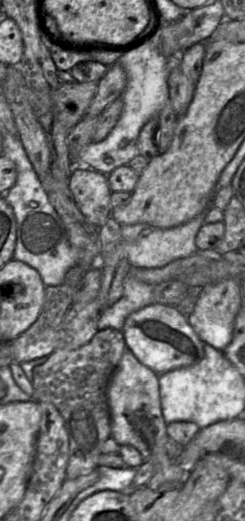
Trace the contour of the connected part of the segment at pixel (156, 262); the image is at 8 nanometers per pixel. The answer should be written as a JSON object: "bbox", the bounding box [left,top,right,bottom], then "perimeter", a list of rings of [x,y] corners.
{"bbox":[122,212,206,268],"perimeter":[[[202,212],[190,221],[179,226],[161,229],[146,223],[122,225],[122,239],[126,255],[132,268],[162,268],[169,263],[187,258],[199,250],[195,244],[197,232],[204,224],[206,213]]]}

